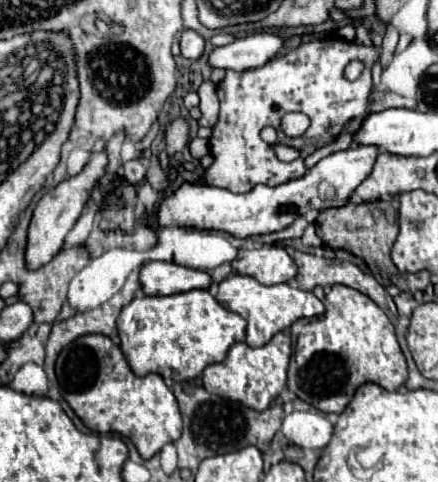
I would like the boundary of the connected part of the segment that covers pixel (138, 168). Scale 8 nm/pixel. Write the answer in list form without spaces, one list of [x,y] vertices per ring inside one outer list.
[[[141,159],[127,161],[127,163],[123,163],[123,167],[121,167],[121,175],[123,175],[129,183],[141,183],[141,181],[145,179],[145,173],[147,173],[147,165],[145,165]]]

